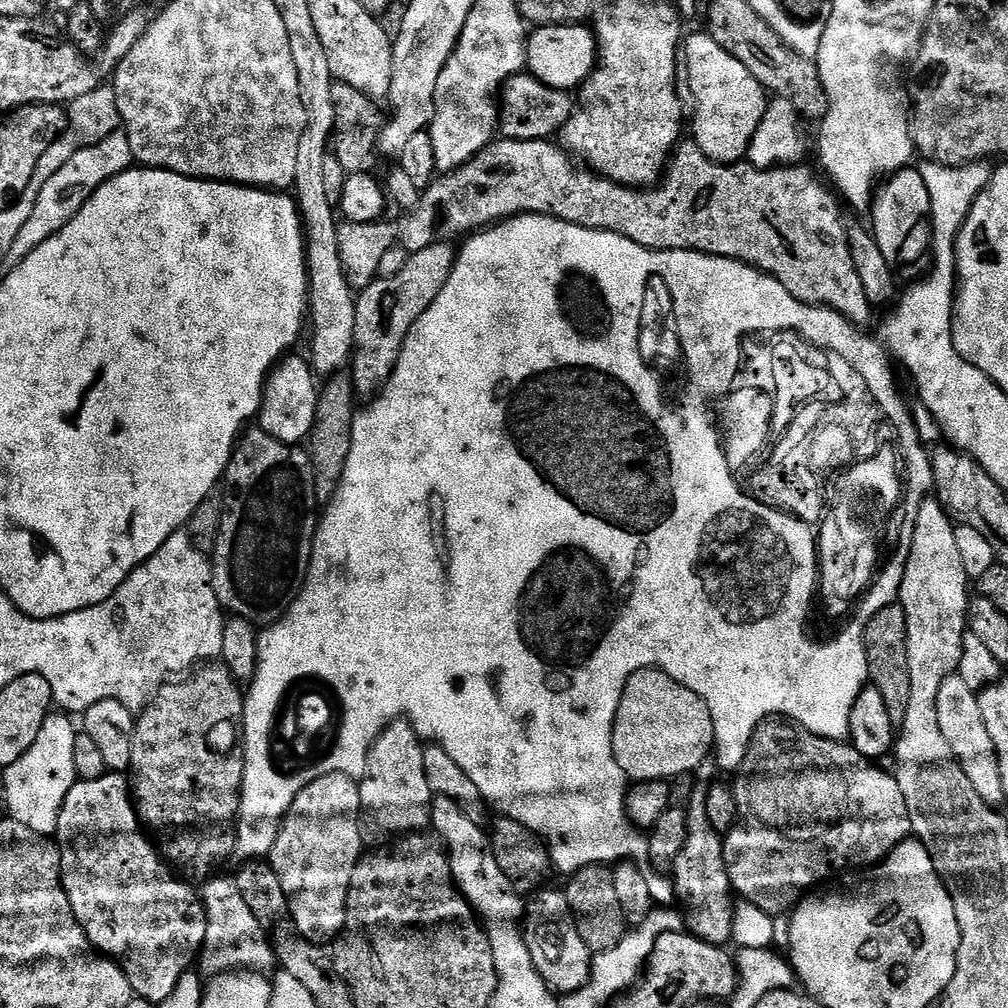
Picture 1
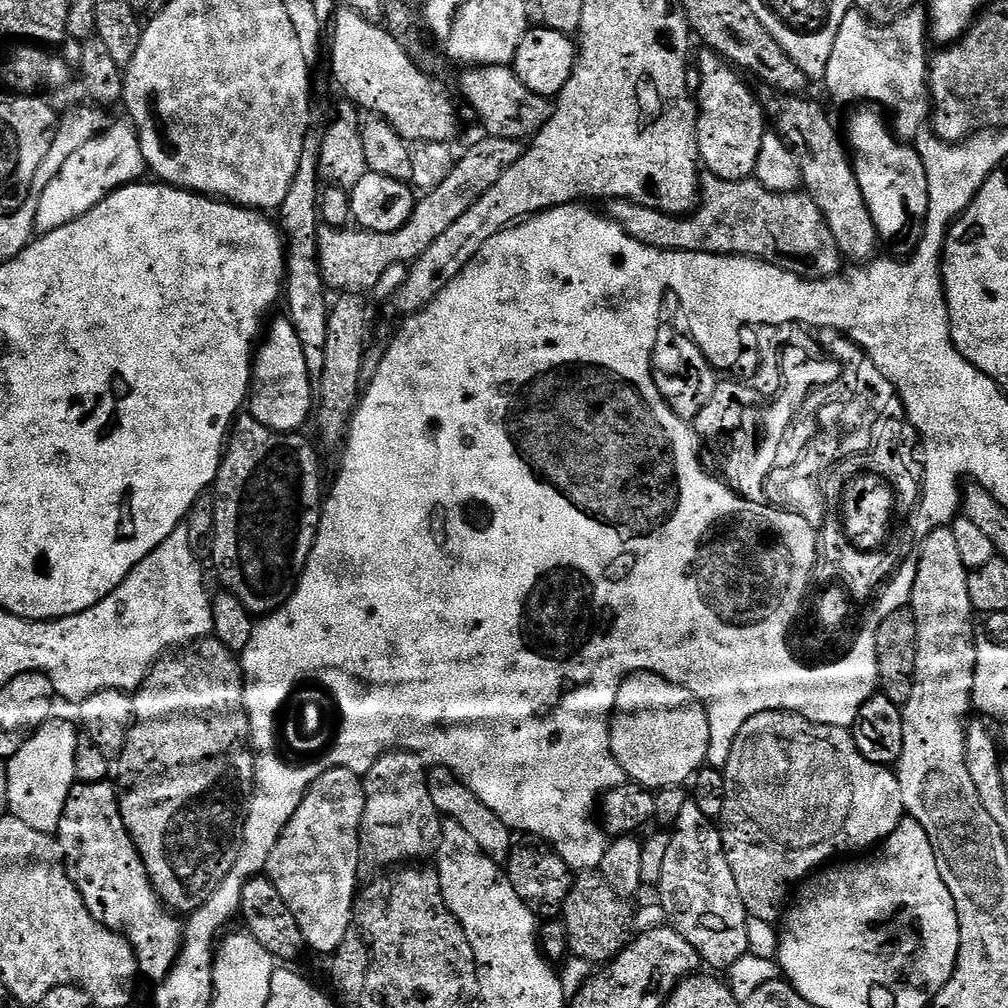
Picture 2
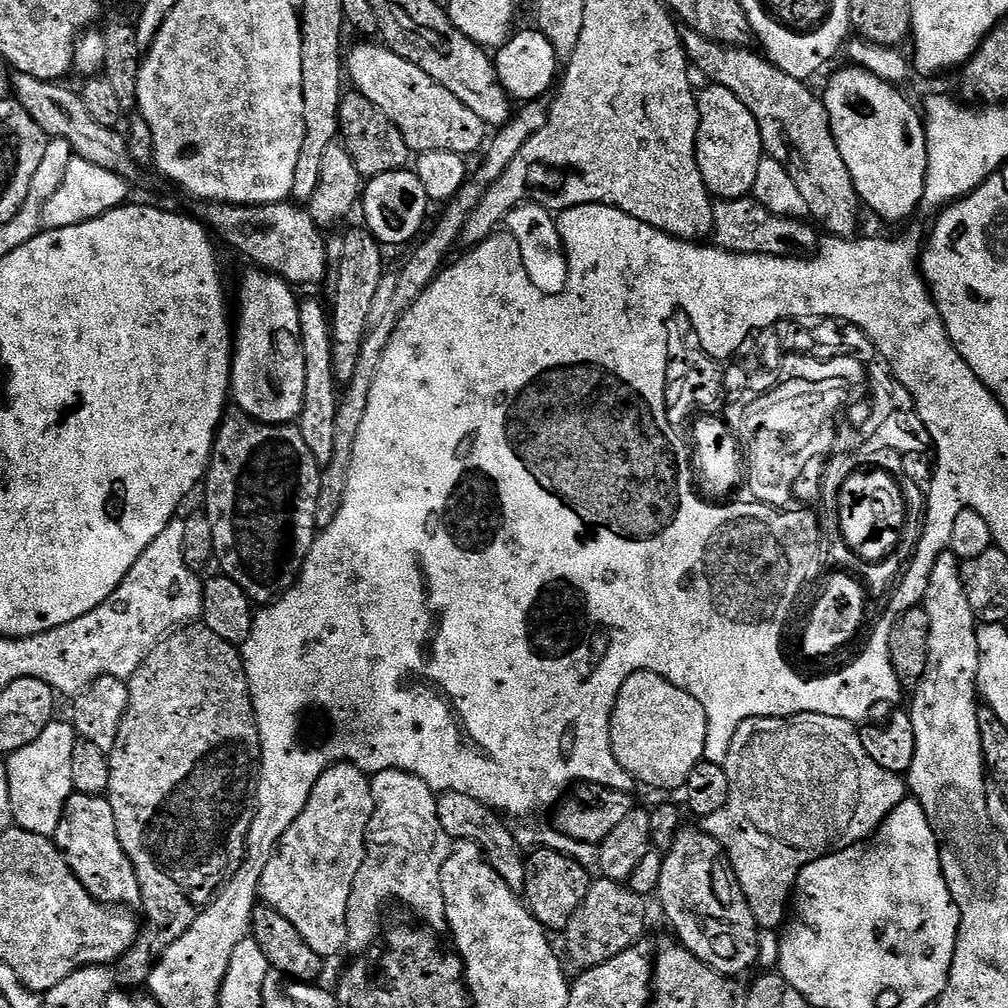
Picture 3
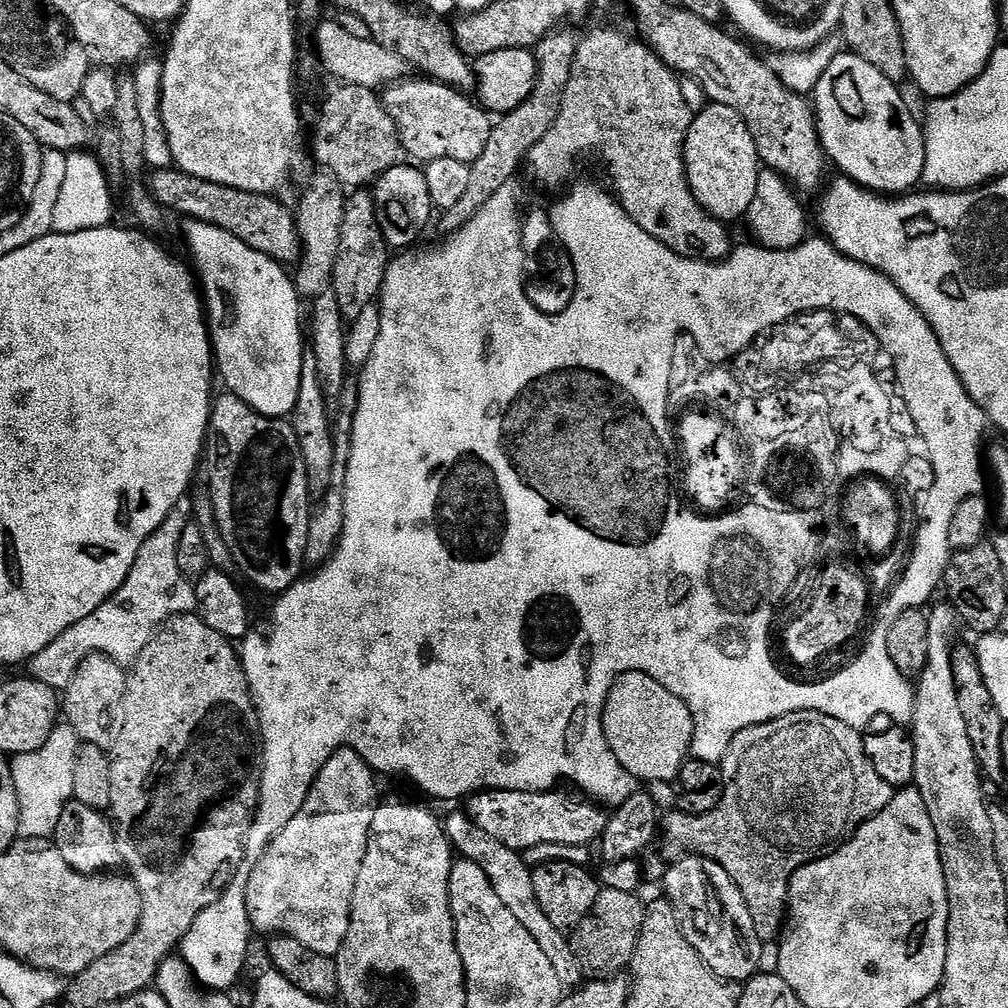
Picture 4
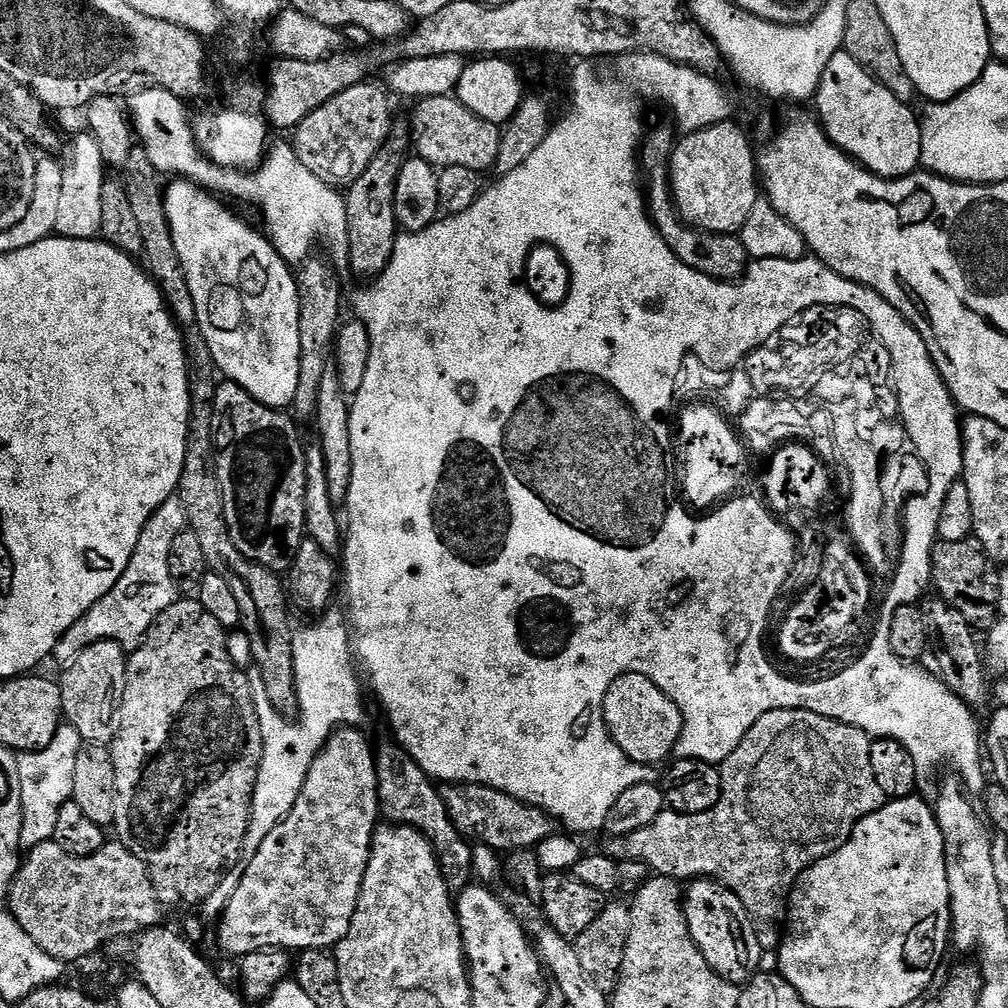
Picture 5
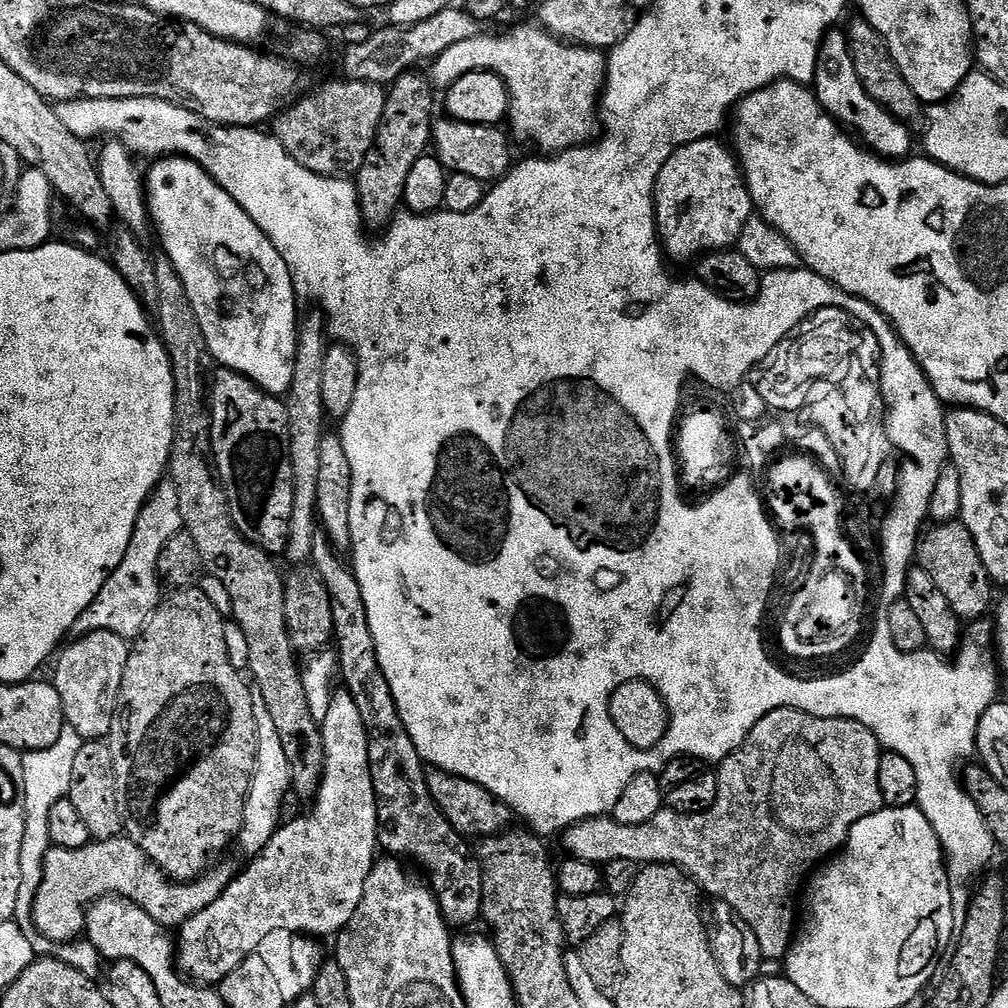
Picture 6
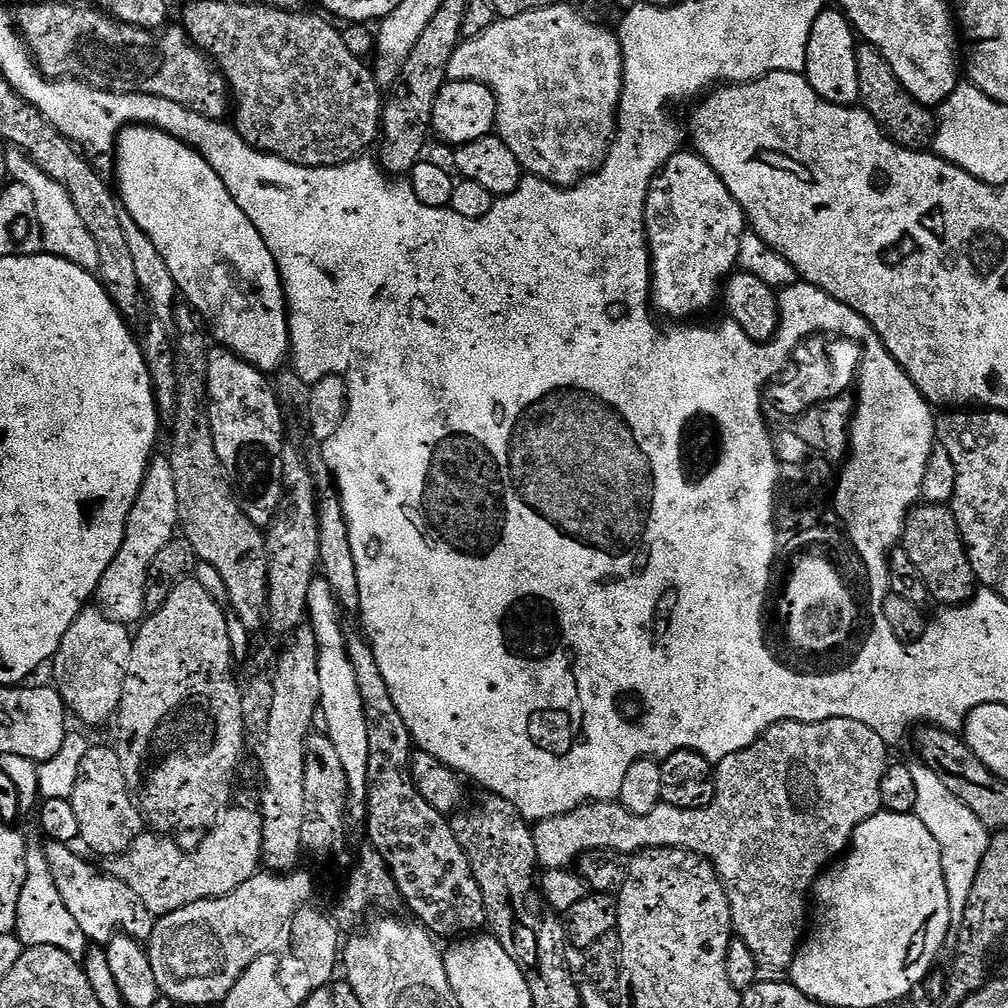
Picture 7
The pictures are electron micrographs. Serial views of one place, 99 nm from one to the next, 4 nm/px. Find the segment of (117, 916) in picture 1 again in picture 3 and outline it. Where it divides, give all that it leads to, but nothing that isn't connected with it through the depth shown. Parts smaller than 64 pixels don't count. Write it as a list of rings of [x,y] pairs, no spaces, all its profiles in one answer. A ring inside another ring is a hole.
[[[73,791],[62,810],[62,822],[58,822],[54,843],[64,855],[64,860],[78,882],[86,886],[95,900],[113,906],[139,905],[138,878],[134,874],[130,858],[126,858],[126,850],[122,850],[122,842],[118,842],[114,810],[107,795],[91,796]]]

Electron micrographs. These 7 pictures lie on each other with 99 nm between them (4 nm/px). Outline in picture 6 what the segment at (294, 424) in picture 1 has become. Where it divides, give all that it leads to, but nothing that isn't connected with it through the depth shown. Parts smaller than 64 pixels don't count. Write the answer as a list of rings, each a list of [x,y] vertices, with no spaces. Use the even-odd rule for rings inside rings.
[[[165,156],[153,164],[156,165],[146,172],[148,215],[155,235],[160,235],[163,253],[174,262],[174,270],[178,270],[182,286],[186,286],[190,306],[194,306],[198,326],[202,326],[206,338],[209,357],[219,367],[242,374],[264,392],[283,397],[294,382],[298,297],[282,254],[274,250],[270,238],[262,234],[250,214],[199,164],[184,156]]]

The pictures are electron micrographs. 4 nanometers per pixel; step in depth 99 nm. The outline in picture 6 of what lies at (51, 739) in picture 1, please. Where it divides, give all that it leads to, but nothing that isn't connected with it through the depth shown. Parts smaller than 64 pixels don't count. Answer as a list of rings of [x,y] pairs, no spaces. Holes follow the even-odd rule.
[[[65,726],[62,734],[58,734],[58,742],[46,750],[25,752],[22,755],[22,774],[26,778],[24,787],[24,805],[26,806],[26,833],[22,838],[21,851],[21,885],[18,886],[18,899],[15,907],[13,921],[26,934],[33,945],[35,953],[46,954],[52,948],[51,941],[41,936],[33,920],[33,904],[42,876],[45,874],[45,858],[49,849],[53,847],[52,839],[48,833],[48,819],[54,810],[54,802],[65,799],[70,790],[70,782],[74,774],[74,758],[78,758],[78,750],[85,744],[78,730]]]

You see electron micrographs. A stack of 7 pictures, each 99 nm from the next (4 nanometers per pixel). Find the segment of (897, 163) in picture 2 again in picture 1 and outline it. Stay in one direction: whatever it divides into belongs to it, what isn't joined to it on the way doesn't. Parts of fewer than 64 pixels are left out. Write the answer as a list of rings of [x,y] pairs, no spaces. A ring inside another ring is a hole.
[[[912,166],[903,168],[895,176],[889,177],[877,191],[870,209],[870,217],[872,216],[872,224],[870,223],[870,231],[876,237],[878,246],[882,250],[886,262],[890,262],[892,271],[897,277],[903,278],[905,281],[916,282],[921,279],[931,269],[934,260],[929,255],[932,246],[932,225],[929,223],[932,214],[932,203],[930,202],[930,190],[928,183],[922,178],[922,174]]]

